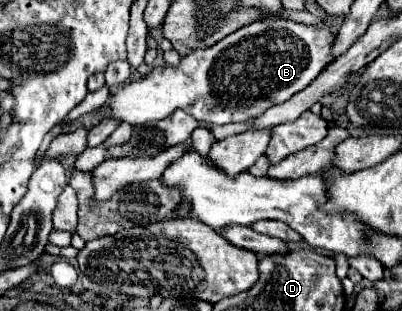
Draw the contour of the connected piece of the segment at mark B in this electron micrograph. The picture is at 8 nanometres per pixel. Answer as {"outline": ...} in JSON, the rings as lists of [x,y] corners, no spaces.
{"outline":[[[287,19],[255,21],[227,35],[211,49],[197,49],[195,53],[189,53],[187,57],[183,57],[179,67],[161,65],[155,67],[141,81],[125,85],[123,89],[111,95],[111,115],[133,125],[143,125],[149,121],[159,121],[163,117],[169,117],[175,109],[183,109],[185,113],[193,115],[197,121],[205,121],[213,125],[247,121],[251,117],[259,117],[263,109],[267,111],[269,107],[279,105],[289,97],[293,97],[295,93],[299,93],[301,89],[305,89],[331,61],[329,59],[331,43],[333,43],[333,33],[317,25],[301,25]]]}

